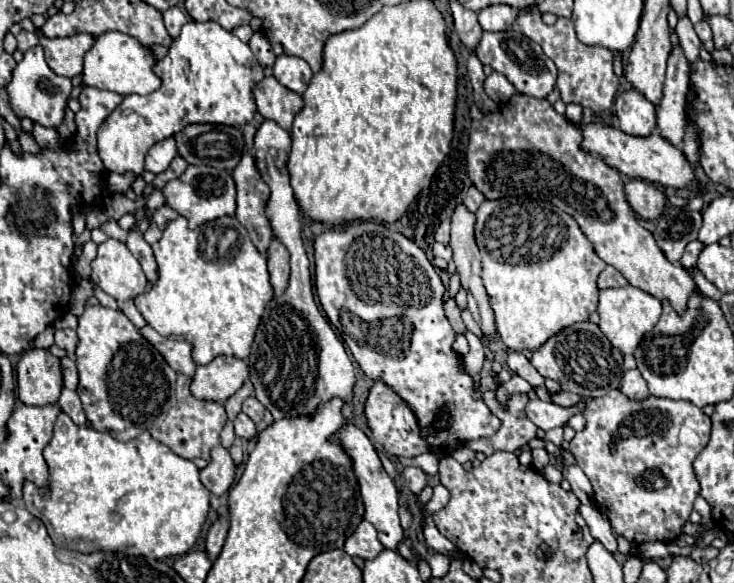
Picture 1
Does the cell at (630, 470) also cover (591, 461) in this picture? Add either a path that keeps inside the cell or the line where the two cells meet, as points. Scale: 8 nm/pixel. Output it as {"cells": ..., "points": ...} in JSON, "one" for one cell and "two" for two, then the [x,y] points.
{"cells":"one","points":[[610,461]]}

